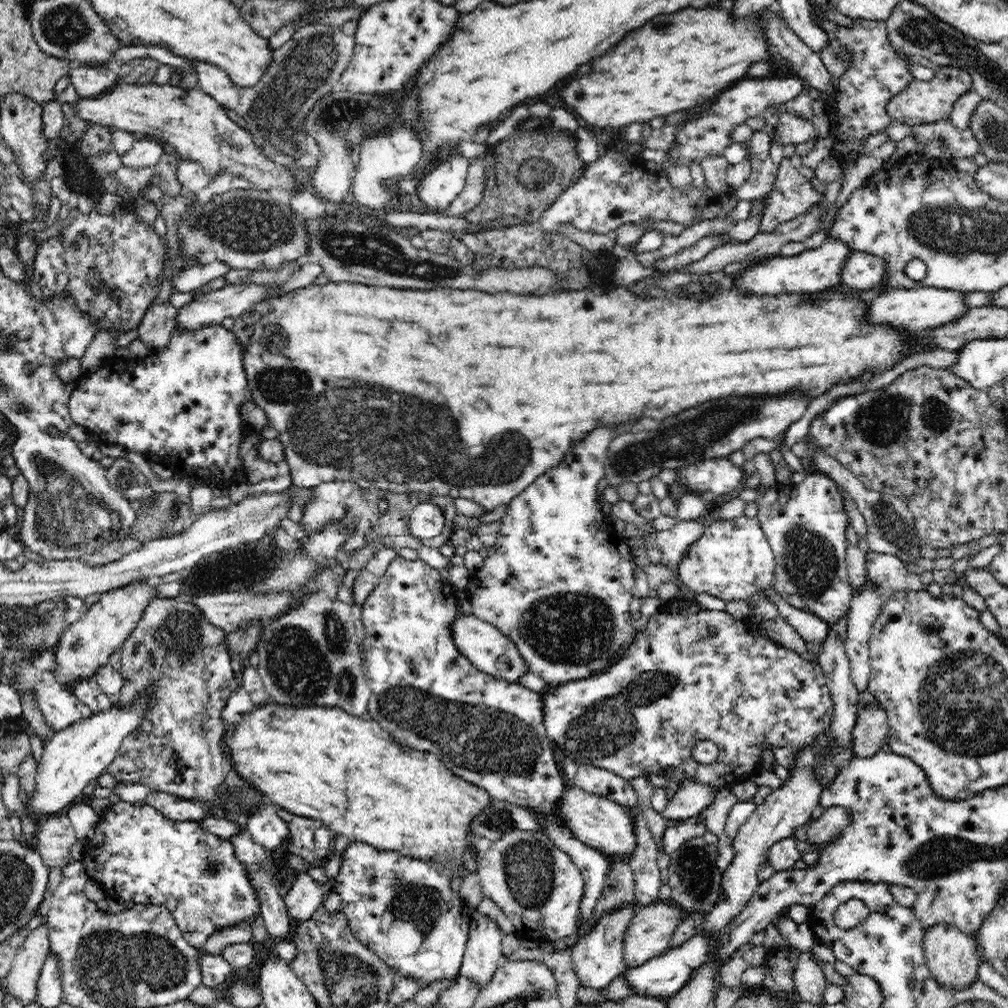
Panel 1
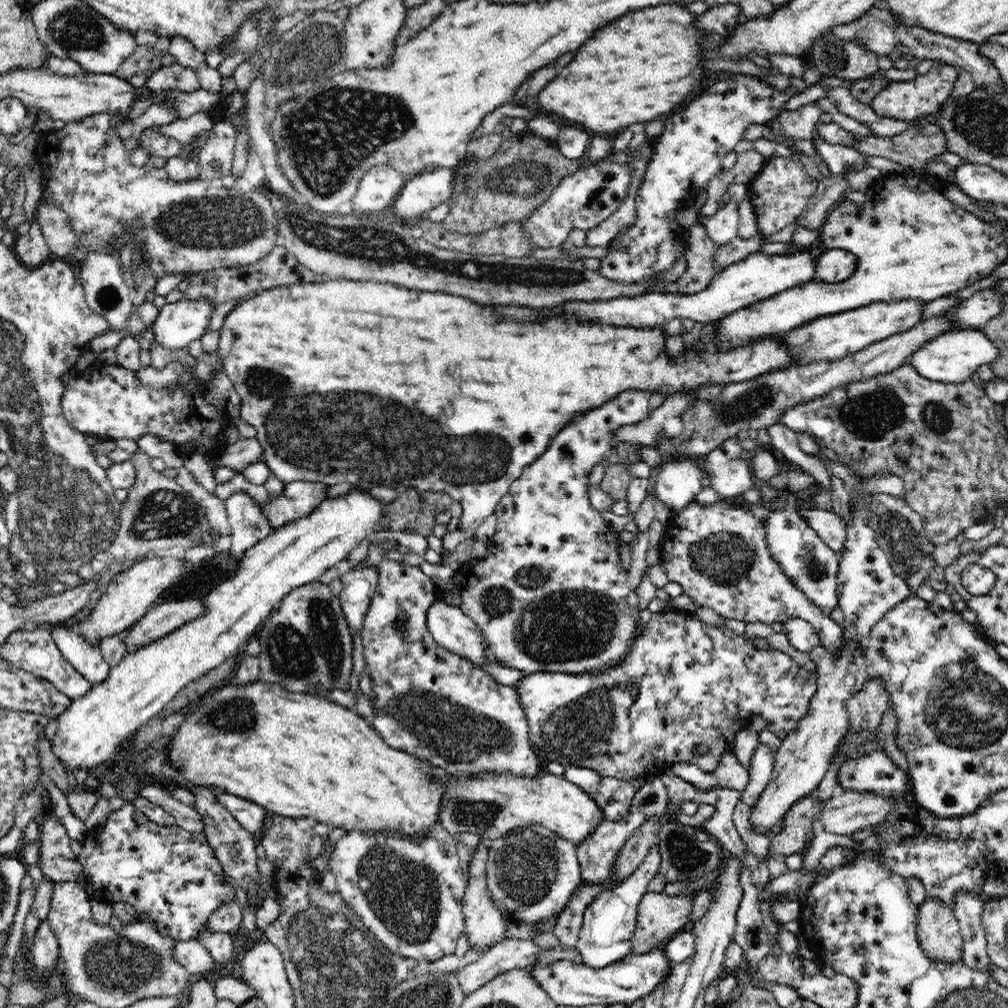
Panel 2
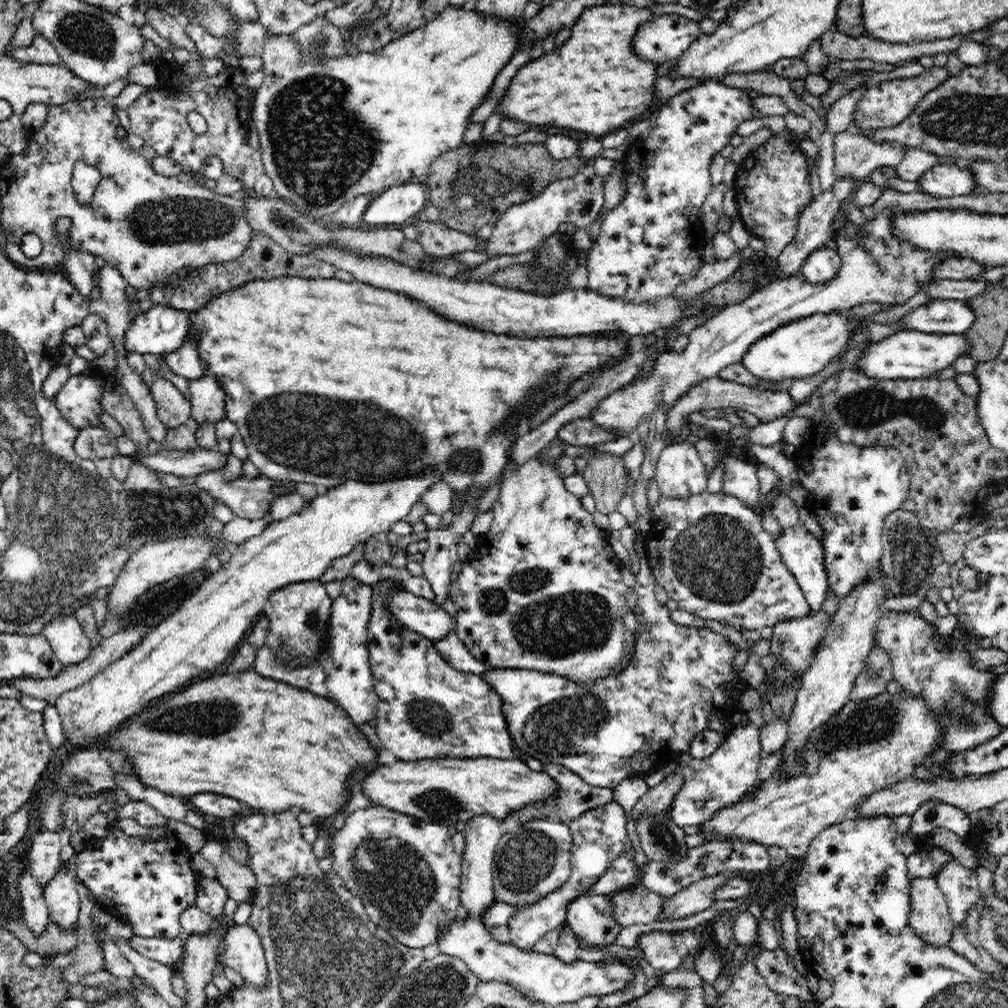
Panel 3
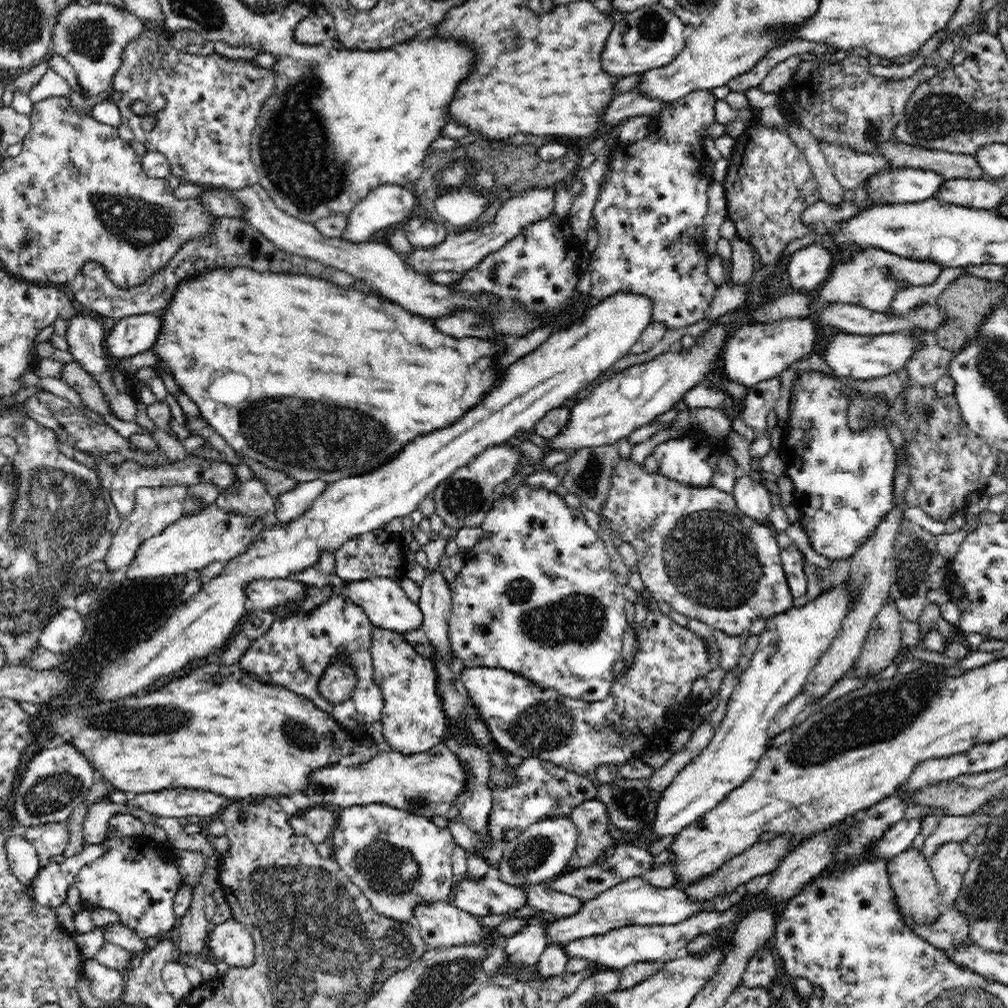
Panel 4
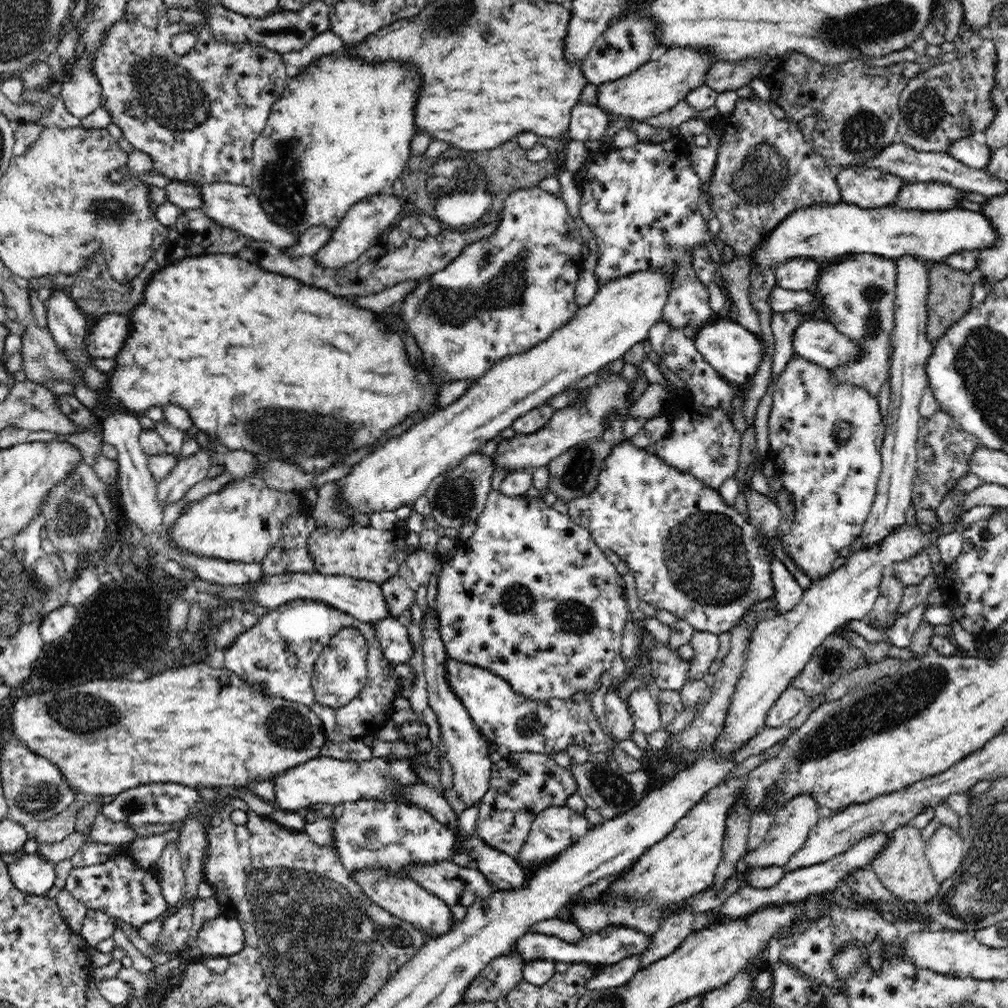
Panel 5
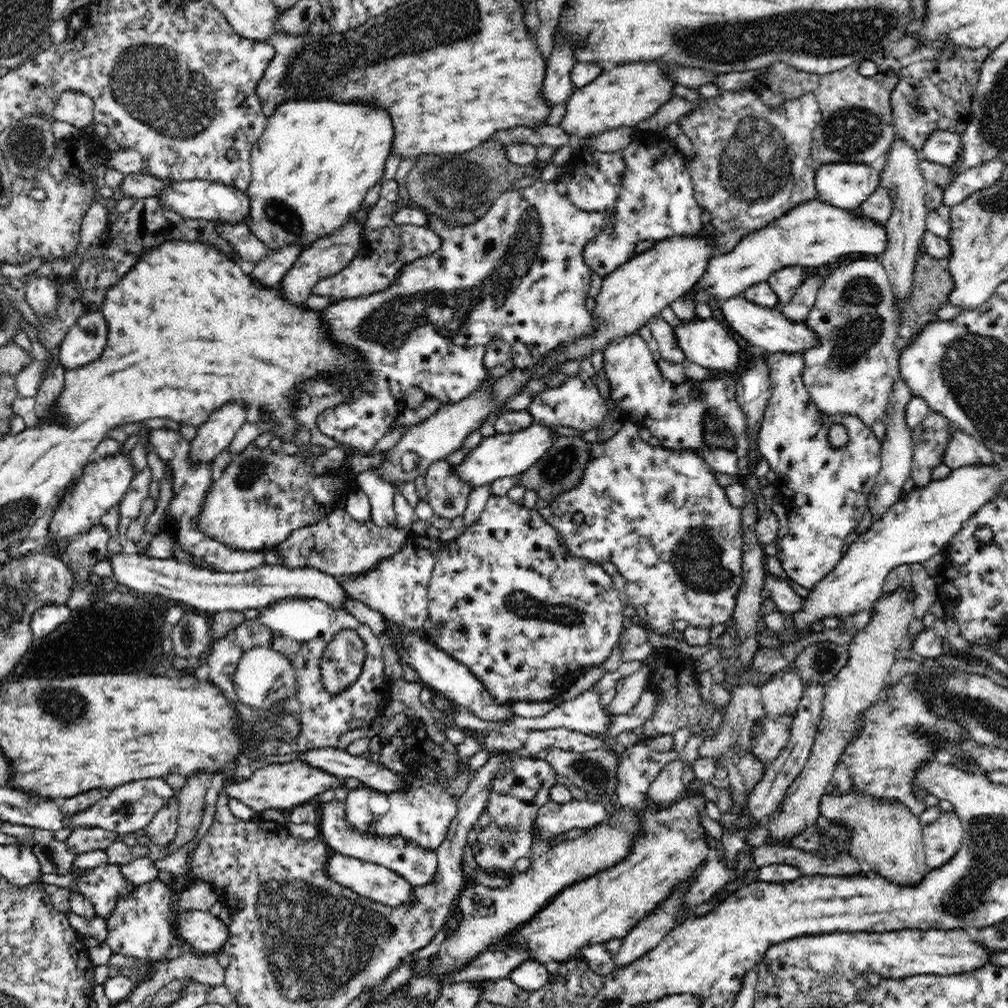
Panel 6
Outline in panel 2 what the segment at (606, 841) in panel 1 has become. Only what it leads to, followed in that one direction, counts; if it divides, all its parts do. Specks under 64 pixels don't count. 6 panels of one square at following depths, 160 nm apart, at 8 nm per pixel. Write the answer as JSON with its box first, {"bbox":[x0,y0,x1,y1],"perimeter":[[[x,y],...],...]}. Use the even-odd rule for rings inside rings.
{"bbox":[436,769,606,846],"perimeter":[[[440,769],[436,773],[438,772],[440,775],[446,775],[448,780],[446,794],[442,800],[440,823],[450,834],[471,832],[493,841],[514,828],[540,826],[548,828],[557,838],[572,841],[579,846],[606,820],[606,813],[599,808],[598,801],[565,777],[552,773],[536,781],[524,780],[513,774],[486,774],[480,778],[472,778],[466,783],[456,783],[452,775],[441,773]]]}

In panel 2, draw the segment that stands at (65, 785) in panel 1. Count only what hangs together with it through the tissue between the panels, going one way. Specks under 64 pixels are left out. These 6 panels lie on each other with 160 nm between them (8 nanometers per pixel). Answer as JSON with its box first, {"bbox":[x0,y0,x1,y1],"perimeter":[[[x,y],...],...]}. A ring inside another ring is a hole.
{"bbox":[51,490,385,770],"perimeter":[[[352,490],[346,496],[324,500],[318,508],[310,511],[306,518],[298,518],[286,526],[272,528],[272,532],[266,538],[258,540],[252,548],[243,552],[234,574],[220,585],[216,585],[208,596],[201,599],[208,609],[203,615],[185,622],[164,637],[126,653],[116,666],[109,668],[106,680],[91,683],[87,695],[71,699],[70,708],[58,716],[56,736],[51,745],[56,758],[74,770],[76,768],[92,770],[105,764],[106,760],[112,759],[114,750],[150,718],[162,712],[164,706],[186,684],[208,674],[210,670],[220,666],[226,658],[236,656],[242,640],[248,639],[259,630],[261,624],[267,620],[267,616],[270,616],[296,587],[318,581],[326,570],[330,570],[340,560],[346,559],[348,553],[360,545],[366,536],[376,532],[383,518],[384,506],[385,504],[370,496],[368,491]]]}

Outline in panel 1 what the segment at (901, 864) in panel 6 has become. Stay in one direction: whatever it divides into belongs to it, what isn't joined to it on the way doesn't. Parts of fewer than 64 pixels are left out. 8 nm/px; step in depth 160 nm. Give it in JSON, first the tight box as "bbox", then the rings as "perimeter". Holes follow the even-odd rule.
{"bbox":[924,926,981,990],"perimeter":[[[934,926],[930,930],[924,930],[924,955],[925,962],[933,979],[945,990],[968,990],[980,982],[978,979],[979,966],[981,963],[976,942],[971,935],[957,930],[952,926]]]}

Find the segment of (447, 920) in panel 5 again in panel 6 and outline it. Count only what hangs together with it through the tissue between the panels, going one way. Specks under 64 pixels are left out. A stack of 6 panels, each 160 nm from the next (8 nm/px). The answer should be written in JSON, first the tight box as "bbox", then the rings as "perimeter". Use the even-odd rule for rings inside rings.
{"bbox":[327,852,416,907],"perimeter":[[[333,852],[331,858],[327,860],[327,875],[338,884],[342,884],[344,888],[349,888],[352,892],[374,902],[382,903],[386,907],[410,906],[416,902],[414,885],[399,873],[381,864]]]}

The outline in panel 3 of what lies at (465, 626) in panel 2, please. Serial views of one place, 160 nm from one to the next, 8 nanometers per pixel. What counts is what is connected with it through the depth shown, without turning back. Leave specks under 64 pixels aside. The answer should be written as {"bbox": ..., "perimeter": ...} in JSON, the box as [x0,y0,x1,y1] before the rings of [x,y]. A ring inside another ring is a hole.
{"bbox":[387,591,454,641],"perimeter":[[[399,591],[391,595],[387,606],[400,623],[430,641],[444,638],[452,630],[452,624],[454,624],[452,617],[440,606],[407,591]]]}

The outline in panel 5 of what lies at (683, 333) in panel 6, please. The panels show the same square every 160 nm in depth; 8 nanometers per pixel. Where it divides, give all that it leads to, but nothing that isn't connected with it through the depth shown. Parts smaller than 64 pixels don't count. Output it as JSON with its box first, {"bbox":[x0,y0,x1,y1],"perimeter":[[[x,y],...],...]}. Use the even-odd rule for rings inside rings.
{"bbox":[692,319,764,384],"perimeter":[[[713,319],[697,329],[692,339],[703,359],[711,364],[728,382],[740,382],[740,384],[748,382],[750,376],[756,374],[756,370],[762,362],[762,356],[764,356],[762,342],[756,340],[754,333],[734,321],[724,322]]]}

